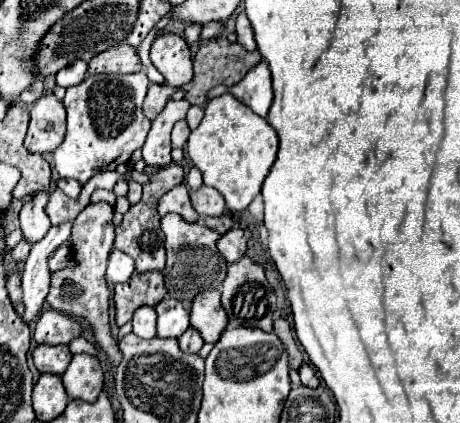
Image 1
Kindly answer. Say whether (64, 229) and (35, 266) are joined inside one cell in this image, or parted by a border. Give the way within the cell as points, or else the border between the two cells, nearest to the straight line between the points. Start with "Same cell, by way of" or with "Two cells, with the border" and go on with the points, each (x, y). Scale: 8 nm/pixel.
Same cell, by way of (41, 260)

